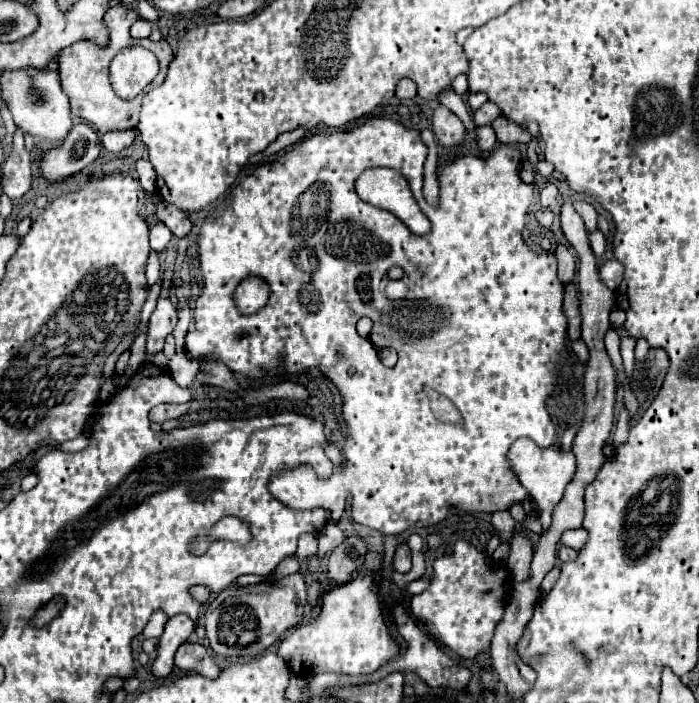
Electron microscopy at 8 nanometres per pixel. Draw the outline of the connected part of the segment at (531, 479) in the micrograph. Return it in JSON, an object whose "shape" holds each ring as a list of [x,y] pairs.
{"shape":[[[520,439],[512,445],[510,463],[512,463],[514,471],[520,475],[520,483],[524,485],[528,495],[534,499],[543,529],[542,533],[546,532],[551,524],[552,509],[560,503],[560,499],[566,491],[566,485],[572,481],[572,477],[576,473],[574,453],[566,453],[566,451],[560,451],[560,449],[554,449],[554,447],[540,449],[530,439]]]}

